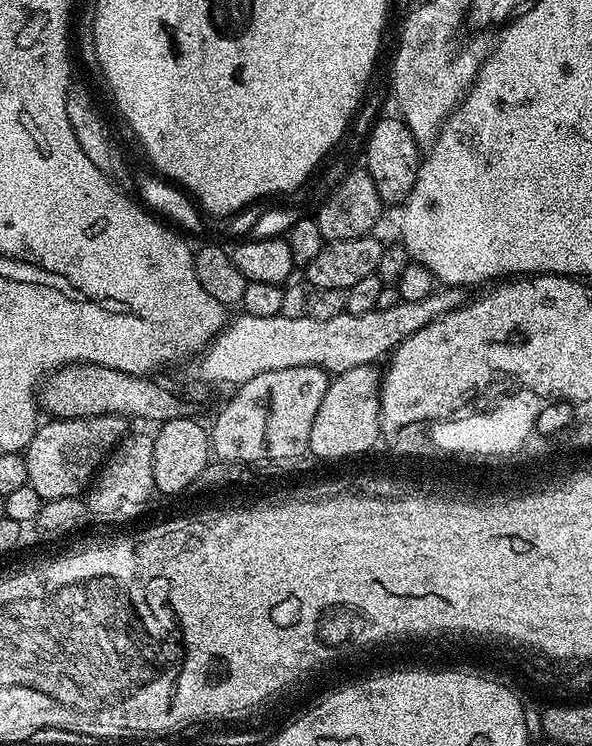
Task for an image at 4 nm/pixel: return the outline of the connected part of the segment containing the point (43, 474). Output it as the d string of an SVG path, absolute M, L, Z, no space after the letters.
M87 416L86 418L52 418L49 424L41 423L37 427L34 438L23 453L28 471L28 484L38 490L41 501L54 498L70 498L71 496L83 497L89 490L98 469L109 457L114 447L124 436L130 432L129 421L123 416Z

